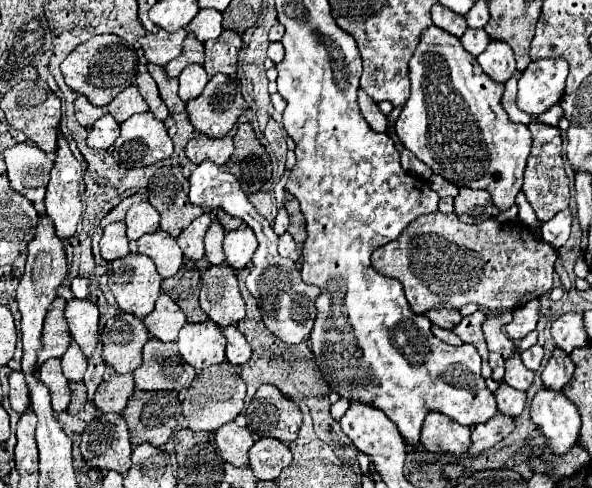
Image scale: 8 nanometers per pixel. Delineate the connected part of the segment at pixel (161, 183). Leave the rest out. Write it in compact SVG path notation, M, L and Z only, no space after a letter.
M164 166L160 176L154 176L148 186L148 202L160 214L160 230L178 236L192 220L204 214L188 202L188 180L178 168Z

